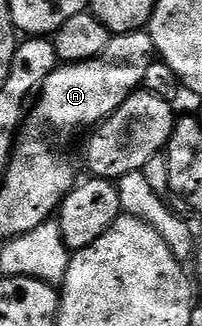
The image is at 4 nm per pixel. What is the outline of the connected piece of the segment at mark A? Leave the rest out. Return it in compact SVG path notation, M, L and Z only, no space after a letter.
M137 30L127 34L115 34L111 37L108 48L100 56L96 56L87 62L72 62L69 64L59 64L52 73L42 81L38 98L38 118L46 126L51 126L58 134L74 134L77 130L93 128L98 123L115 114L128 100L131 94L141 87L144 80L144 72L148 64L155 61L156 51L154 42L150 39L146 30Z

